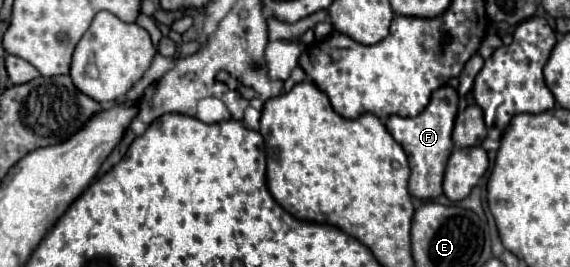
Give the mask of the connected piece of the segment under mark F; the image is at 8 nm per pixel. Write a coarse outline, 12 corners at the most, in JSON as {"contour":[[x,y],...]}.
{"contour":[[444,85],[416,118],[390,116],[414,198],[442,194],[458,92]]}

